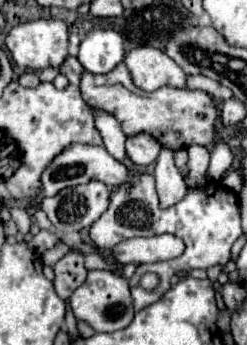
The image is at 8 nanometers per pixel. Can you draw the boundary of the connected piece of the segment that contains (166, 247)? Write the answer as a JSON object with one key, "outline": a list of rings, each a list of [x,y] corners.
{"outline":[[[162,234],[162,236],[152,236],[152,238],[122,240],[110,250],[110,258],[118,266],[126,266],[126,264],[172,260],[180,256],[182,252],[184,252],[184,244],[180,238]]]}

